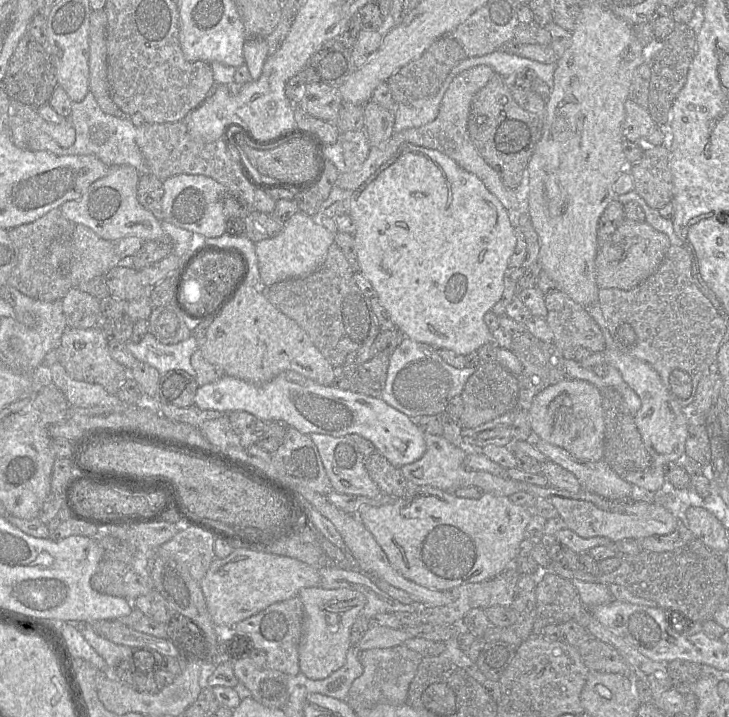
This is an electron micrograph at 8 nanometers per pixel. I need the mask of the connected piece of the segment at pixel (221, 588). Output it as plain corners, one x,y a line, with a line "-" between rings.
262,547
234,548
232,553
230,555
228,555
226,558
215,558
211,562
209,569
207,570
205,576
199,581
199,585
201,587
203,595
205,597
207,609
208,609
208,612
211,616
213,623
215,625
225,625
225,626
228,626
228,627
234,627
237,623
239,623
239,622
243,621
244,619
249,618
249,617
251,617
251,616
253,616
257,613
259,613
260,611
264,610
265,608
267,608
271,604
274,604
276,602
281,602
281,601
284,601
284,600
288,600
292,597
298,596
299,591
303,588
320,587
320,583
321,583
321,577
320,577
319,572
318,572
318,569
316,569
316,568
314,568
314,567
312,567
312,566
310,566
310,565
308,565
308,564
306,564
306,563
304,563
300,560
297,560
295,558
270,553

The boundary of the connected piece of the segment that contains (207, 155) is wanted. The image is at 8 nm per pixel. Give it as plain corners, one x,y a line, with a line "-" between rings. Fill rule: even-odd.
184,121
166,123
135,122
135,140
149,172
161,181
179,174
203,175
222,184
232,194
243,198
249,209
254,208
255,190
229,156
222,140
207,142
193,137

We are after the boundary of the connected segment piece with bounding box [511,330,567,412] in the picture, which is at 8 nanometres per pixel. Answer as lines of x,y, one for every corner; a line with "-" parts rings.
528,330
511,336
511,351
519,359
523,368
517,377
519,382
517,407
529,412
532,402
539,392
567,378
565,358
553,342
545,342
532,335

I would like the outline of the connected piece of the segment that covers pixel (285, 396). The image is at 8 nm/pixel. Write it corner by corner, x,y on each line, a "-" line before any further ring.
284,371
262,384
224,375
198,387
195,405
202,410
227,414
246,411
266,422
277,421
306,435
321,433
340,437
358,434
371,441
376,451
398,469
417,461
426,451
424,431
412,418
383,399
356,390
342,390
335,385
321,385
295,371

